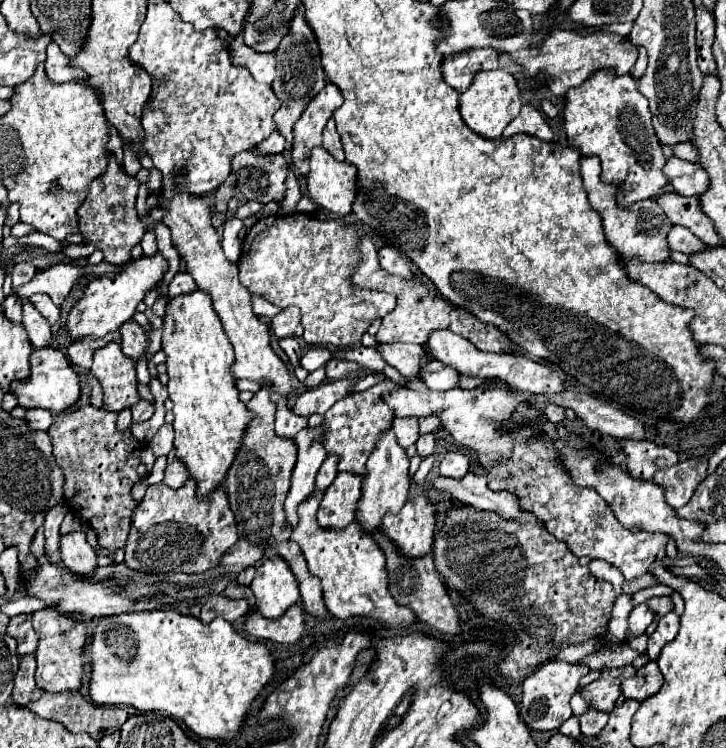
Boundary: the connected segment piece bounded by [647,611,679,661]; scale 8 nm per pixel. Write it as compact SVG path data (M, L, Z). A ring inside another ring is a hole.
M669 611L667 615L661 615L657 619L657 629L653 635L649 635L649 645L647 645L647 655L651 661L657 661L663 645L667 641L673 641L677 631L679 631L679 615L675 611Z

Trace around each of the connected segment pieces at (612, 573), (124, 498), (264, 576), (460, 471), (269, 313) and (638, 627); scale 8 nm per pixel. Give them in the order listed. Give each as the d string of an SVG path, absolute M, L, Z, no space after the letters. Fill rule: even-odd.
M592 560L589 563L589 569L591 569L591 573L593 573L597 579L609 581L609 583L613 585L613 591L615 591L617 597L621 595L621 585L625 583L625 577L623 577L623 573L621 573L617 567L607 565L603 560Z
M91 371L85 375L85 381L91 389L89 403L59 413L47 433L53 445L53 457L65 475L63 497L69 503L67 507L97 531L101 547L113 551L125 545L131 515L137 507L129 491L143 475L147 475L139 459L143 443L131 435L131 429L117 429L117 413L103 409L101 385ZM95 397L97 405L93 405Z
M281 557L263 561L257 567L257 575L251 581L251 591L255 595L255 607L267 619L277 619L289 605L299 601L299 585L289 565Z
M449 451L441 465L439 465L439 473L445 477L463 477L469 471L469 457L461 451Z
M251 295L251 299L253 299L253 311L261 317L261 319L273 319L275 315L279 315L281 313L281 309L277 307L277 305L273 305L273 303L269 303L269 301L265 301L263 297L259 297L259 295Z
M645 603L637 605L637 607L631 611L631 615L629 615L629 635L631 635L631 637L643 635L645 629L649 627L649 623L653 621L653 617L655 617L653 611L649 611Z

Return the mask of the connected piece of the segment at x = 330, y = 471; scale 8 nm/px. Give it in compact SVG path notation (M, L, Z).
M329 455L323 461L323 465L319 467L319 473L317 473L317 489L325 491L333 483L333 479L337 475L337 461L339 461L337 455Z

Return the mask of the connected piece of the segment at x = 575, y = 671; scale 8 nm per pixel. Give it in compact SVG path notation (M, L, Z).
M551 659L547 663L543 663L533 675L523 679L523 695L521 695L519 715L529 725L529 729L537 729L537 731L559 729L561 723L573 715L571 707L569 707L569 699L579 689L579 679L587 673L589 673L587 665Z

